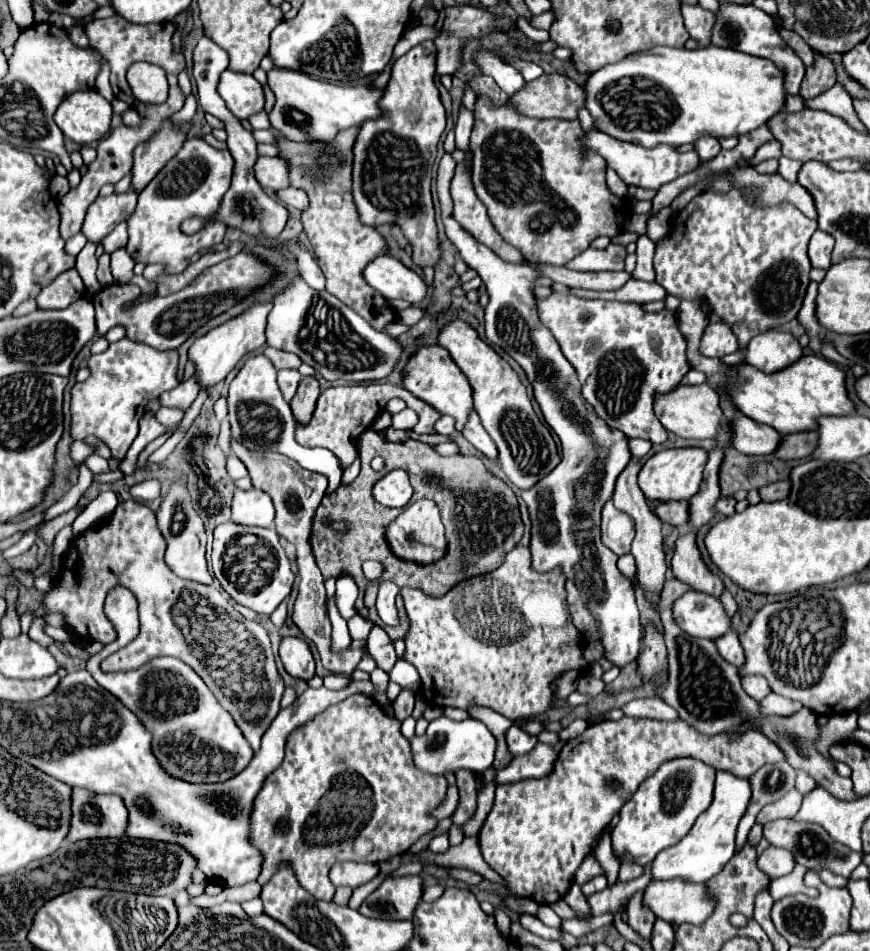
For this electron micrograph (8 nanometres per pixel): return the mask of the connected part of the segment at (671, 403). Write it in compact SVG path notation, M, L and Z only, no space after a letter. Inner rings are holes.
M709 383L693 385L693 387L677 387L667 395L657 395L655 415L667 431L687 439L715 439L723 419L723 411L719 407L719 395Z

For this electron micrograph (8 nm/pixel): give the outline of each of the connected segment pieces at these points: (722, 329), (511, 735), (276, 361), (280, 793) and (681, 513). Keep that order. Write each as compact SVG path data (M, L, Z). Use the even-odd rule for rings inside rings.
M715 323L709 325L701 339L701 353L705 357L723 357L737 351L737 337L729 325Z
M515 725L509 727L505 739L507 739L507 745L511 747L513 755L529 753L537 745L537 737L535 735L529 735L527 731L523 731L521 727L515 727Z
M265 347L263 355L269 357L269 361L275 365L275 369L299 369L299 365L301 365L301 359L297 355L287 353L287 351L279 351L273 347Z
M353 695L353 697L347 697L345 701L325 709L323 713L319 713L313 721L309 721L307 725L299 727L297 731L293 731L287 739L287 749L285 749L285 759L281 763L279 769L275 769L263 783L263 789L261 793L257 795L255 799L255 805L253 805L253 815L251 815L251 843L261 849L261 853L265 855L265 863L263 863L263 871L259 875L259 885L265 885L273 873L277 873L279 865L281 863L287 863L295 873L297 873L297 881L301 883L303 889L307 889L313 897L321 899L323 901L331 901L334 897L336 888L329 881L329 869L337 863L337 861L367 861L367 863L383 863L399 853L405 853L419 837L431 833L437 829L437 819L431 817L431 811L443 801L447 793L447 781L445 777L437 777L437 775L429 775L429 773L423 773L419 769L415 769L413 765L413 759L411 759L411 749L409 749L409 741L401 735L401 723L397 719L391 719L383 713L383 709L371 699L371 697L365 697L365 695ZM363 837L363 839L369 839L373 843L373 851L367 853L367 855L359 855L355 851L355 841Z
M669 501L669 503L659 503L655 507L655 515L669 523L671 527L685 525L689 519L689 503L687 501Z

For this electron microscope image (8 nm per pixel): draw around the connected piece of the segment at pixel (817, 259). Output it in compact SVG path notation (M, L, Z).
M817 229L809 241L811 265L827 271L831 267L831 251L833 251L833 237L829 233Z

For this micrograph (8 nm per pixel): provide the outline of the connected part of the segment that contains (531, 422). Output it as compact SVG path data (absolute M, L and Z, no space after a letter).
M453 319L443 327L441 335L437 337L437 345L449 351L451 359L469 379L475 397L473 405L499 449L499 463L507 479L519 489L533 487L541 475L553 471L559 465L561 457L551 431L535 415L531 399L527 397L527 391L521 385L517 373L483 339L479 339L477 331L469 323L461 319Z

